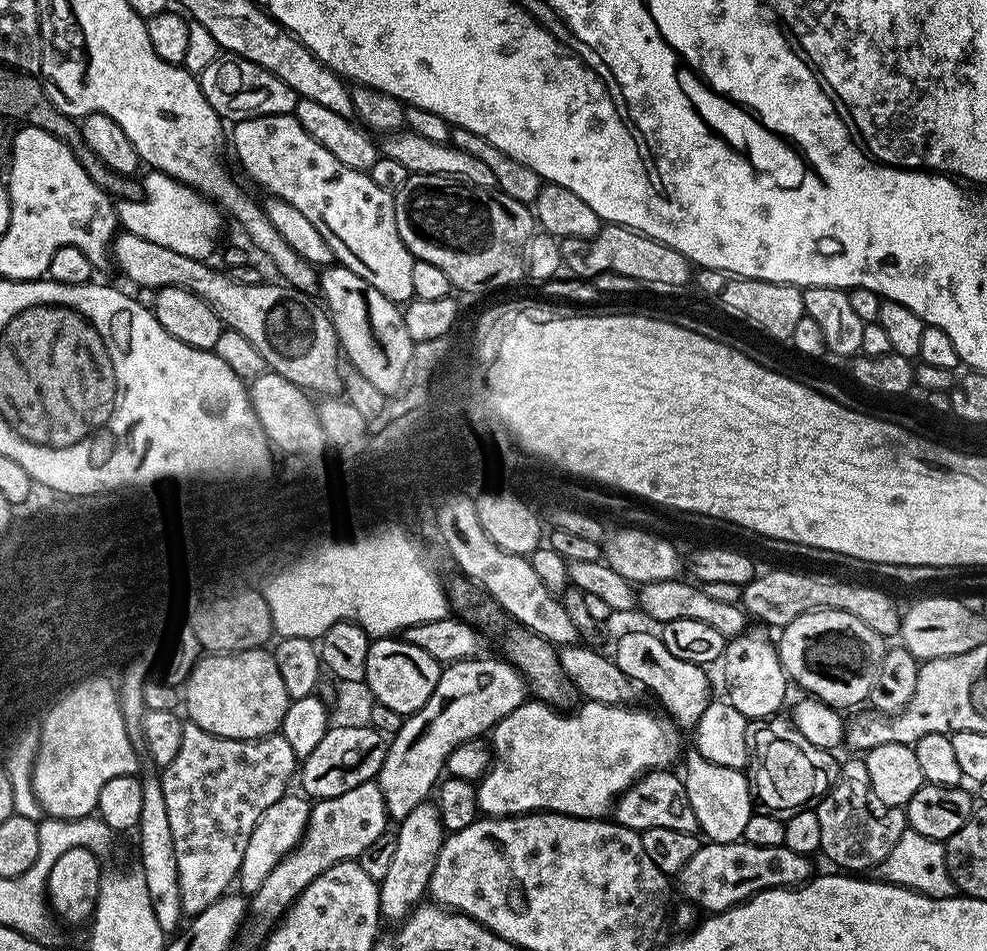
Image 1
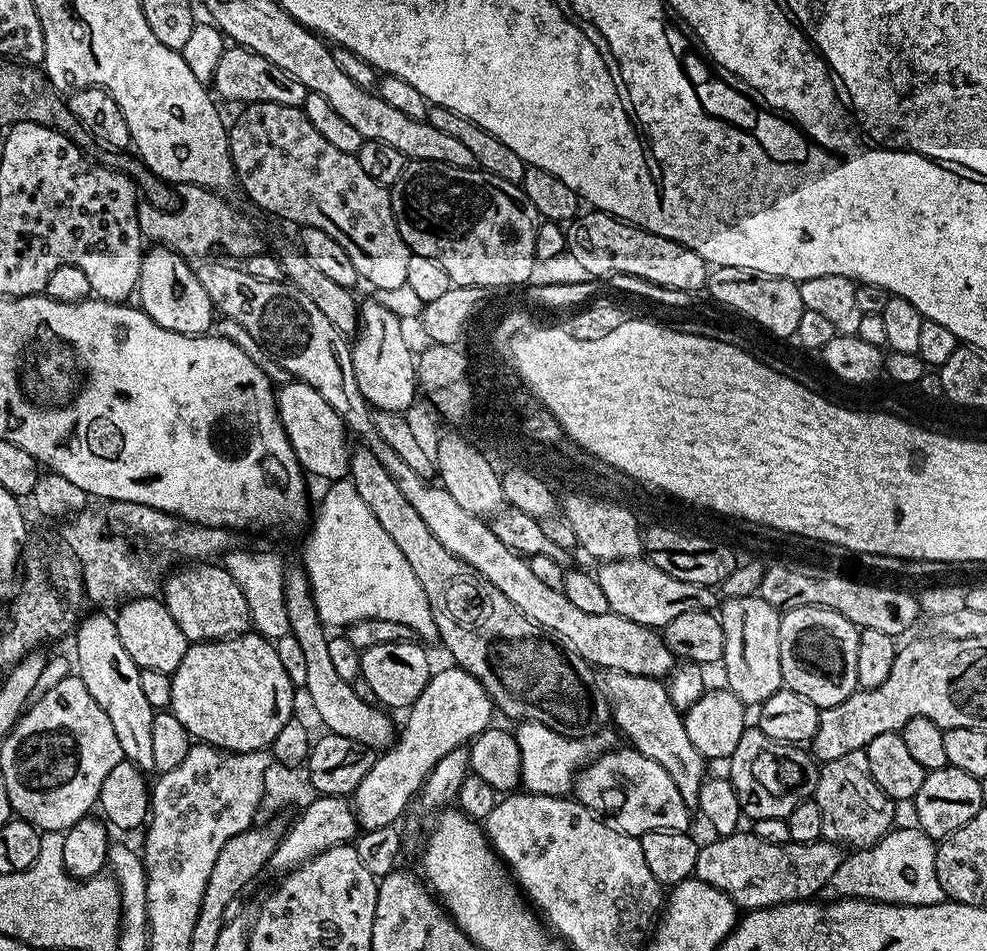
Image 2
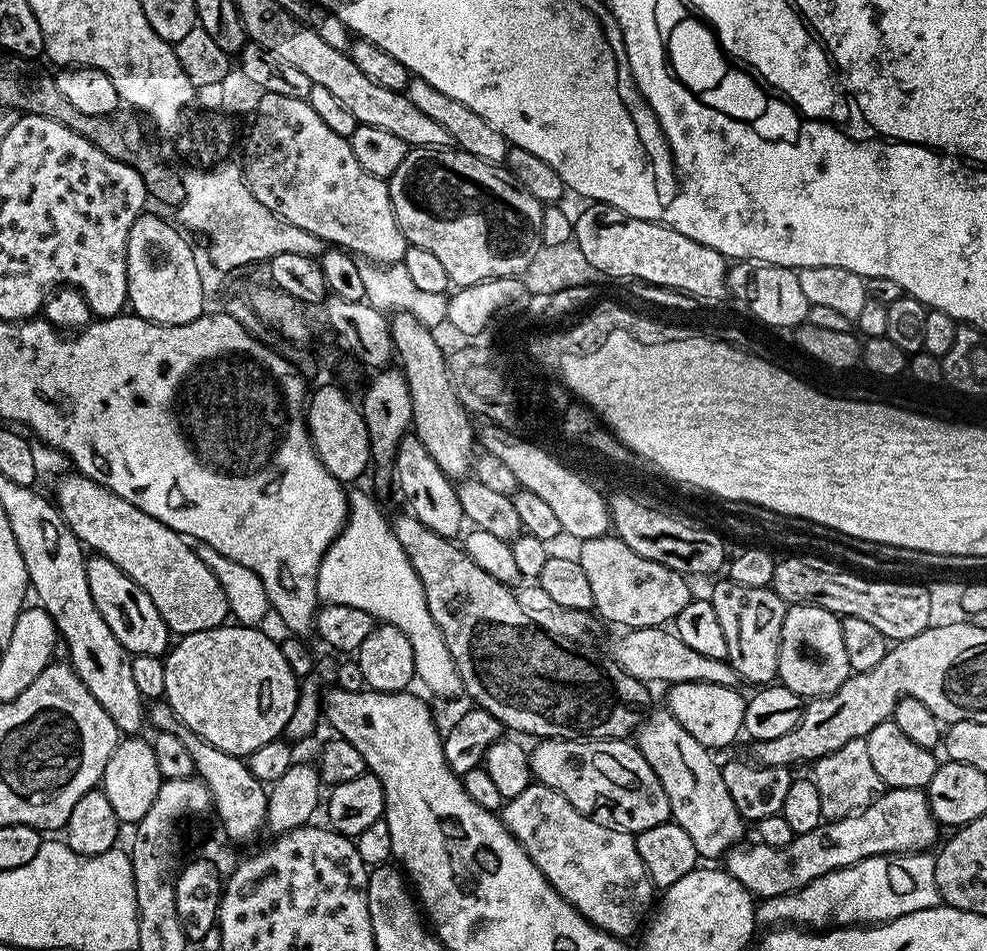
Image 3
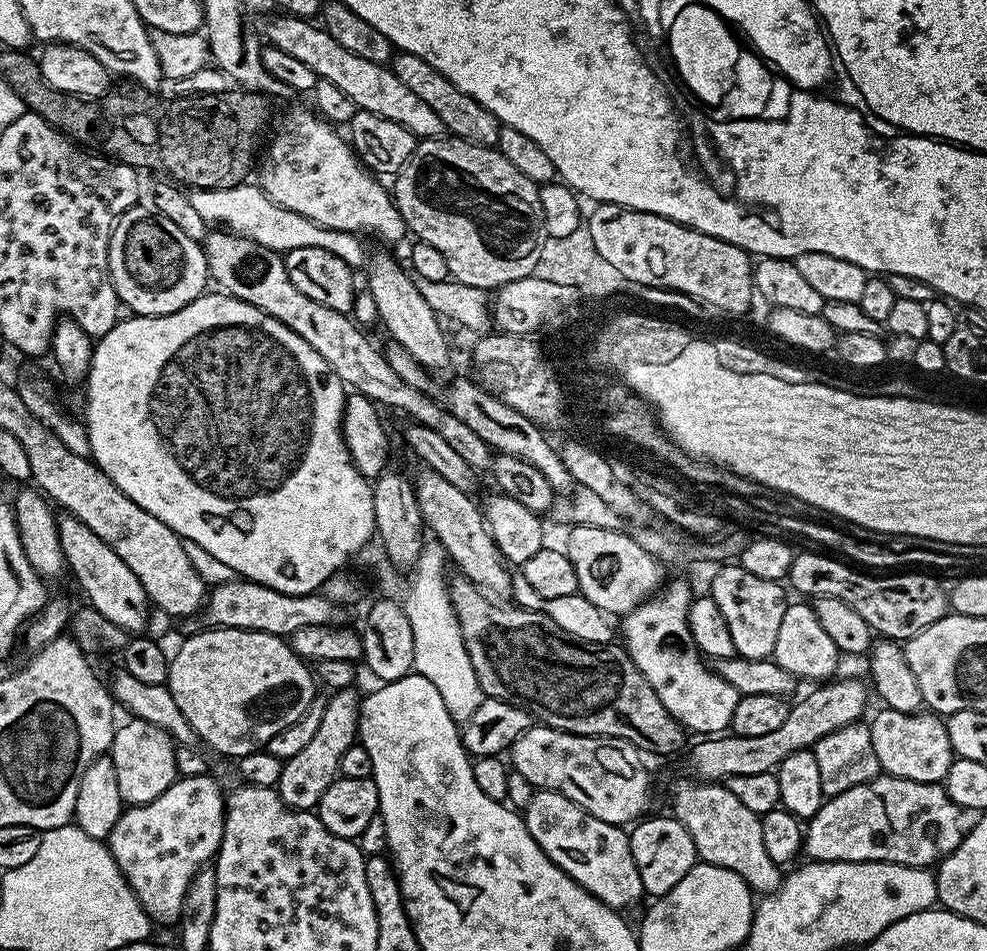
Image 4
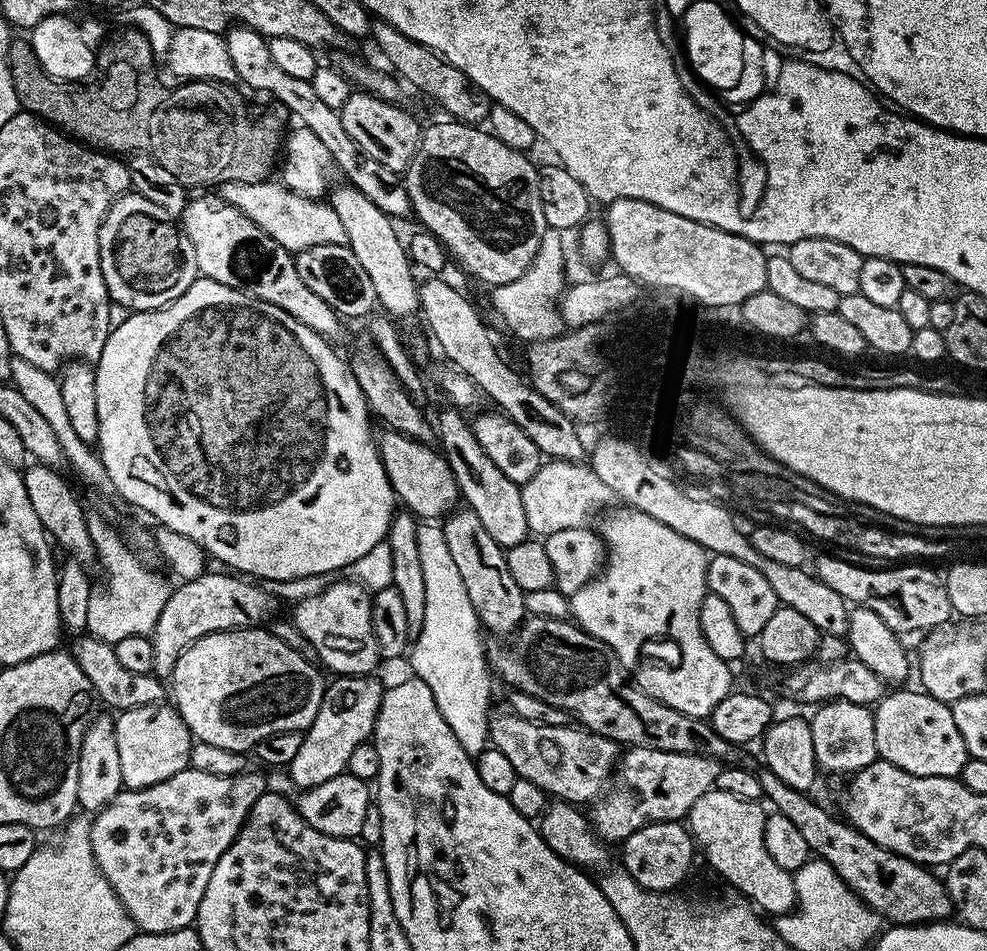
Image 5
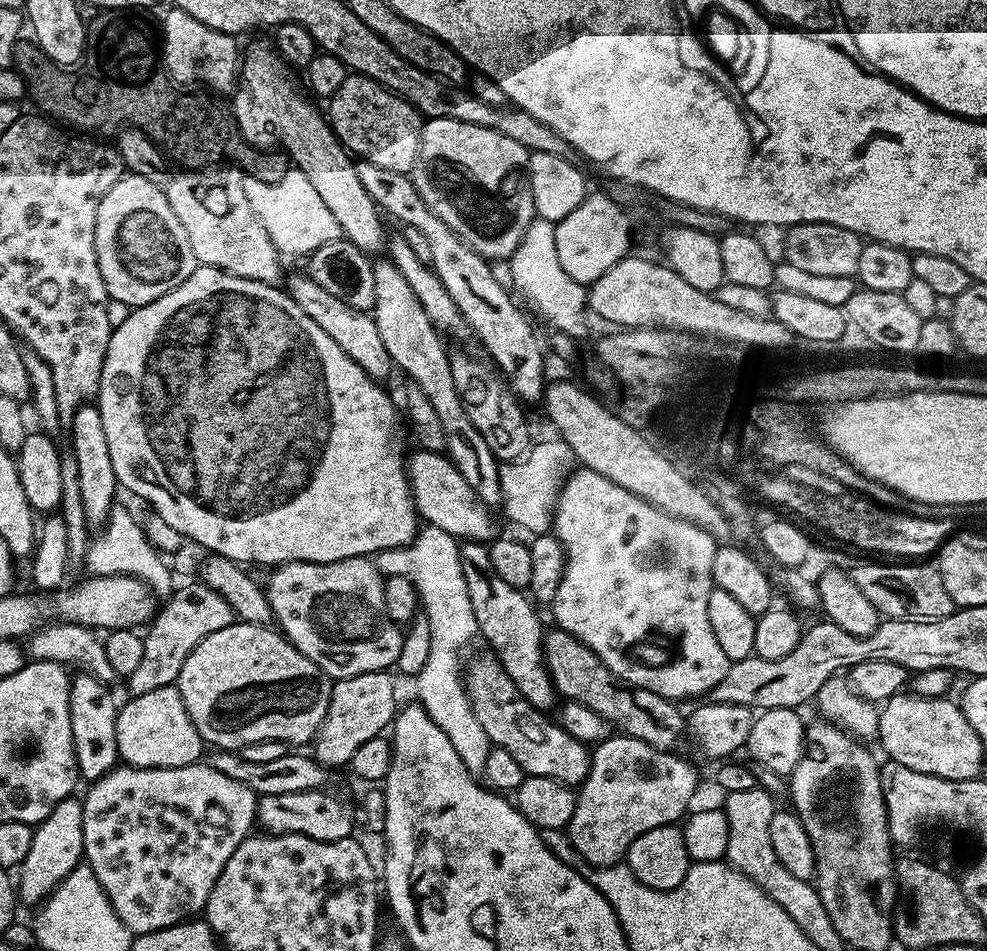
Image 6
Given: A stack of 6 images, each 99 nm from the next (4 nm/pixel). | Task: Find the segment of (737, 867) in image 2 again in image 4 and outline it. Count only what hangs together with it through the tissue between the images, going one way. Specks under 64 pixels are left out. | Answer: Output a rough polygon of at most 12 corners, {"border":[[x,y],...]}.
{"border":[[881,774],[807,821],[809,861],[928,868],[962,842],[940,784]]}

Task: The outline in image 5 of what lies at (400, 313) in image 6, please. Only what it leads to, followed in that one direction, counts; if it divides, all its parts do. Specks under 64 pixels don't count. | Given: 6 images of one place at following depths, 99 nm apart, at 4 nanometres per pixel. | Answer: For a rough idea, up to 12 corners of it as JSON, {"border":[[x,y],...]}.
{"border":[[465,413],[434,432],[463,503],[500,548],[530,536],[521,485],[490,462]]}

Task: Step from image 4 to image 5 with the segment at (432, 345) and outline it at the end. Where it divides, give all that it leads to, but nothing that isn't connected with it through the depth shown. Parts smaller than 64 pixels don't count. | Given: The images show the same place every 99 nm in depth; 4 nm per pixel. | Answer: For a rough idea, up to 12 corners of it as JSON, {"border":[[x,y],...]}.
{"border":[[351,184],[330,203],[392,318],[415,317],[418,280],[393,217]]}

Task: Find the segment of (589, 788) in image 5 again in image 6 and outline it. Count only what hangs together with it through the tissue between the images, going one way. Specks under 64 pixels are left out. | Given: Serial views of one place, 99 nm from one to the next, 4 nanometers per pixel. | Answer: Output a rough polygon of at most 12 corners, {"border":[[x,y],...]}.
{"border":[[499,660],[466,668],[489,741],[527,775],[583,784],[589,745],[522,698]]}

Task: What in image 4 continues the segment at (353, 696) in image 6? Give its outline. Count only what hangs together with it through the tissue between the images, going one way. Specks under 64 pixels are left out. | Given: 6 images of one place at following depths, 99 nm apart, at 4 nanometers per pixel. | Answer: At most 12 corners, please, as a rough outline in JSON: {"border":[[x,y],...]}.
{"border":[[362,696],[324,700],[314,738],[284,761],[275,789],[288,808],[315,809],[358,740]]}

